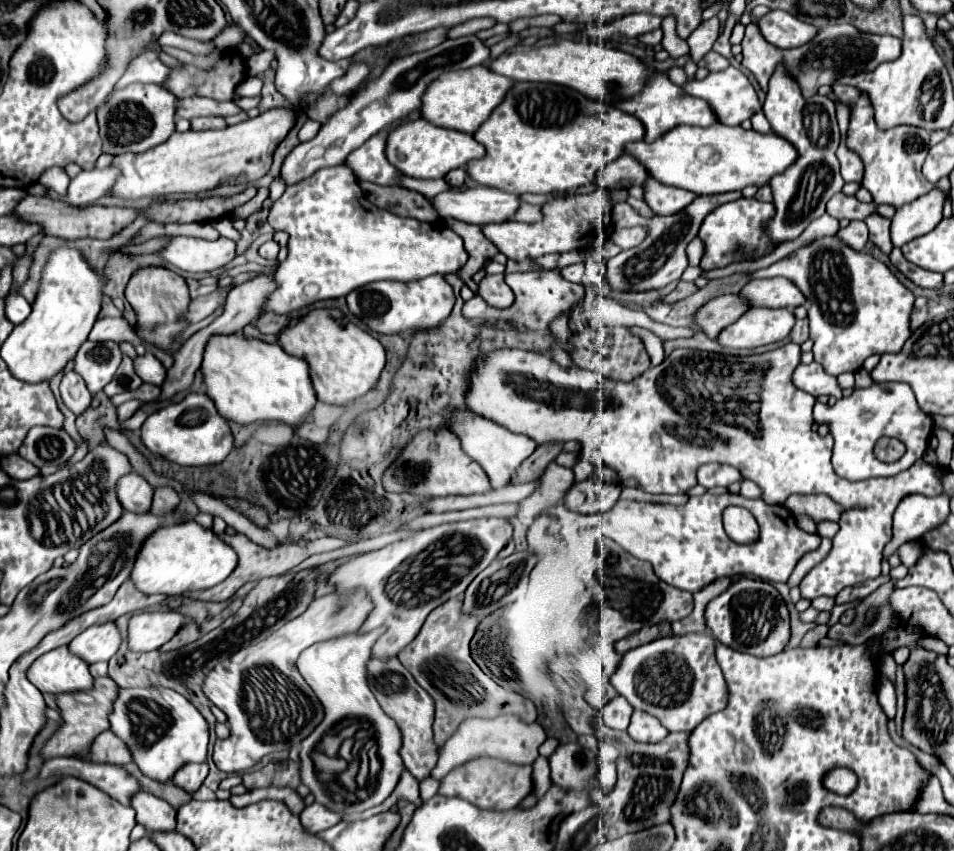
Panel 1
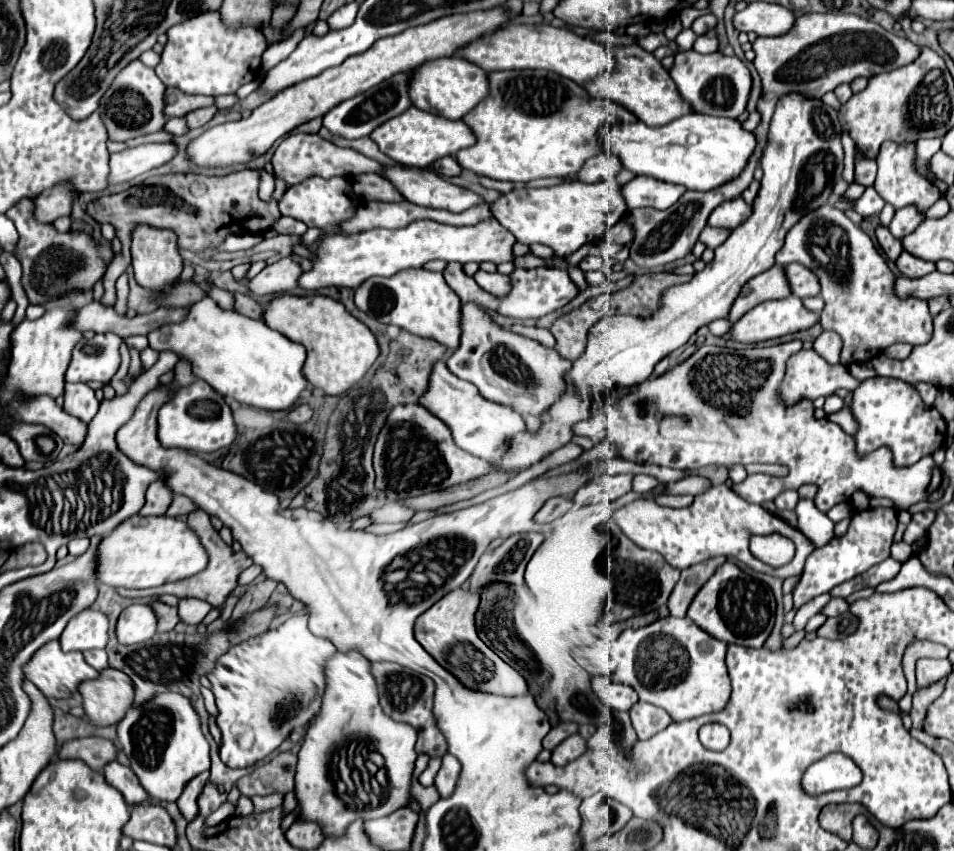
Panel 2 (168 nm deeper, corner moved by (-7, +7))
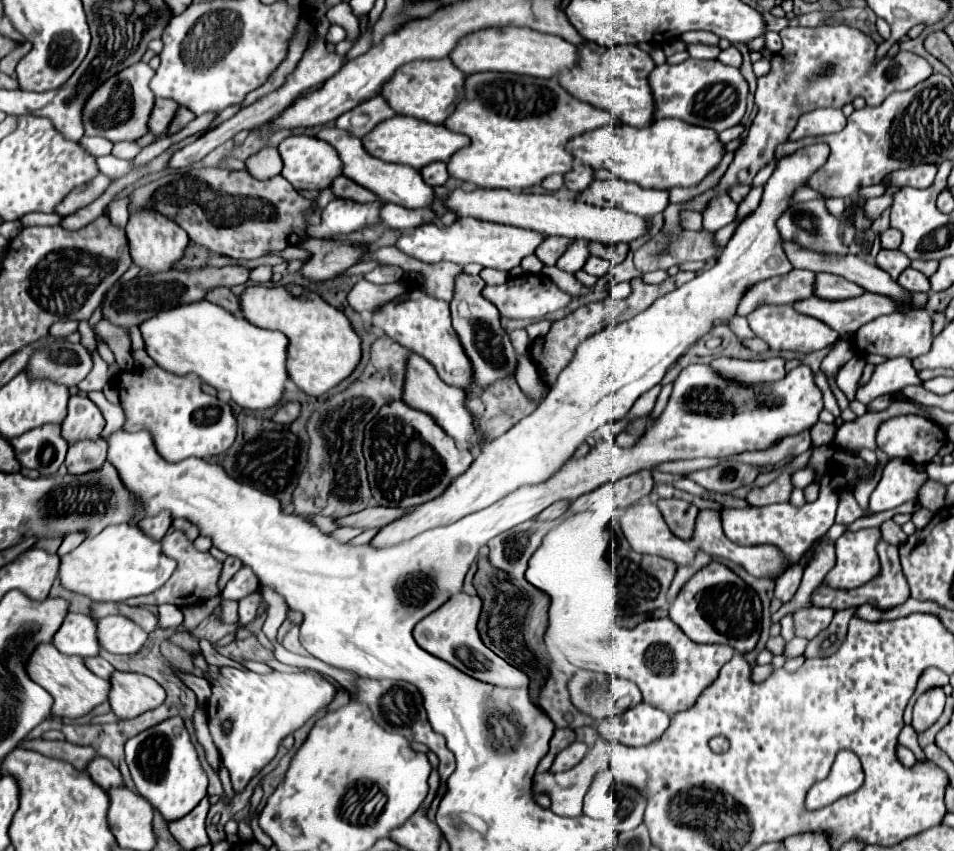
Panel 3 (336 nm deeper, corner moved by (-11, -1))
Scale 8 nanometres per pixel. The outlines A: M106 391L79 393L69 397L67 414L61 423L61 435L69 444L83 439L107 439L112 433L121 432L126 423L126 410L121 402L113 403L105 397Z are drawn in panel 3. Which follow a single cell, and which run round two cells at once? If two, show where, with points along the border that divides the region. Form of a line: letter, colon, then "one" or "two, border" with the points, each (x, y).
A: two, border (86, 393), (103, 417), (104, 426), (100, 434), (101, 437)

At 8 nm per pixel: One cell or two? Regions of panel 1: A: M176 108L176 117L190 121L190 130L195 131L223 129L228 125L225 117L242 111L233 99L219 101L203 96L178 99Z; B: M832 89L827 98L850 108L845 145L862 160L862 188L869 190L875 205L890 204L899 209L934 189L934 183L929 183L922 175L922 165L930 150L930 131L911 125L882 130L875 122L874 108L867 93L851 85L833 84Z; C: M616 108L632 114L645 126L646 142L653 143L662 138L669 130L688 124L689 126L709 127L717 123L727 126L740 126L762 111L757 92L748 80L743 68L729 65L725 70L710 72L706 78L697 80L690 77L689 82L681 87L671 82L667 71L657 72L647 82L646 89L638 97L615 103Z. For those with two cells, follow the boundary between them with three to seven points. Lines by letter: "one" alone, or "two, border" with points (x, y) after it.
A: two, border (224, 117), (196, 116), (189, 120)
B: one
C: two, border (682, 89), (691, 95), (701, 97), (713, 110), (718, 122)

